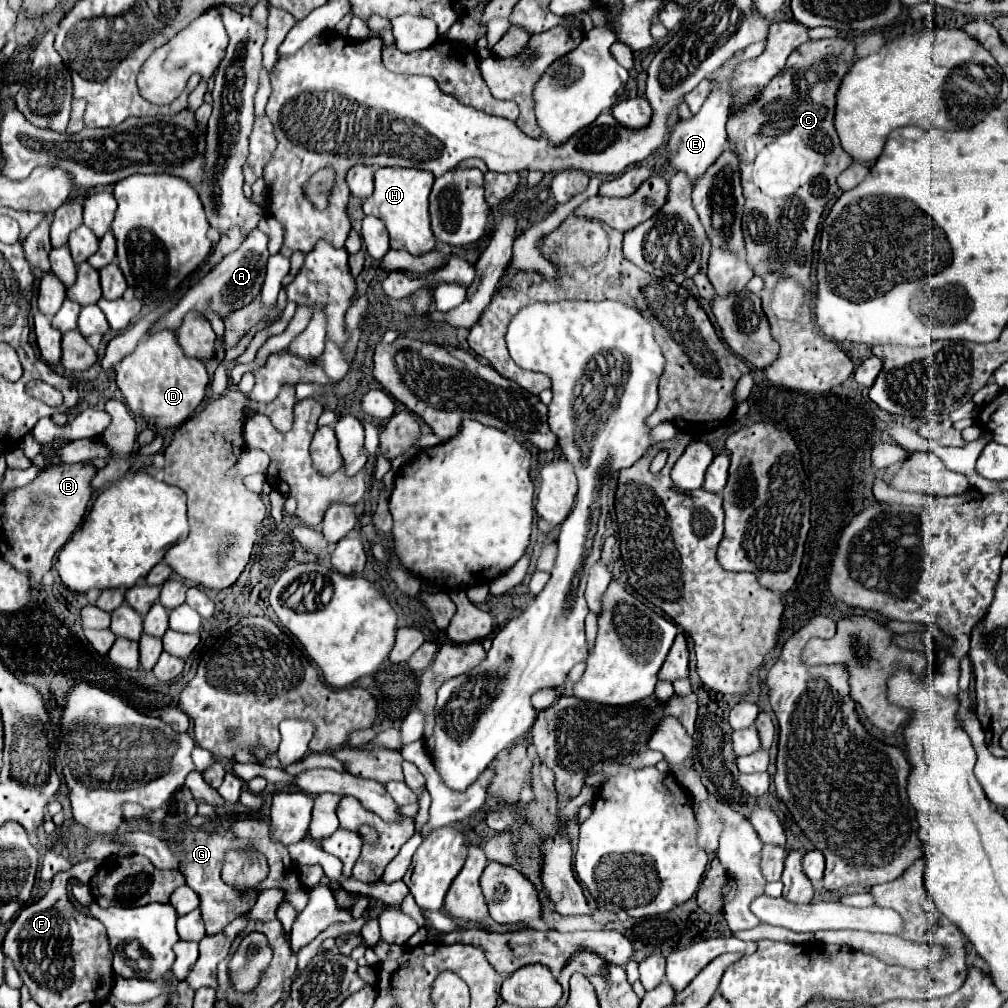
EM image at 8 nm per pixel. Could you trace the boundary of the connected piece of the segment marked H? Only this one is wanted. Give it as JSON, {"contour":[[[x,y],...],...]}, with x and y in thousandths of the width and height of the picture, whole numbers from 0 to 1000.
{"contour":[[[375,167],[371,173],[371,192],[359,202],[361,212],[373,214],[381,220],[387,232],[387,246],[405,248],[411,254],[425,252],[433,246],[433,236],[427,226],[425,192],[429,188],[431,173],[411,167]]]}

